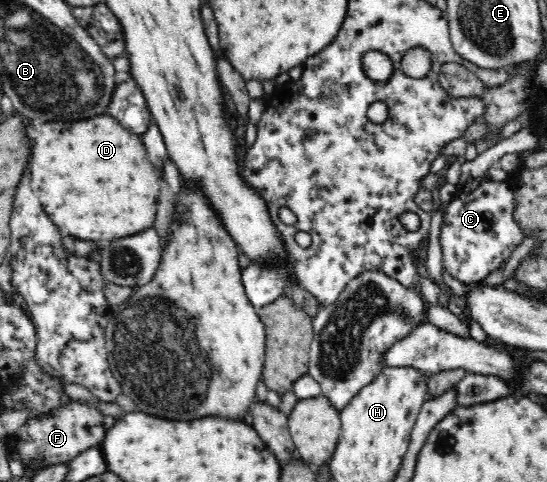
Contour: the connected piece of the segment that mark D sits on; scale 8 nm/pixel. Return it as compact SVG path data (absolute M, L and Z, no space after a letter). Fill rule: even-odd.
M99 113L85 121L43 123L39 127L31 127L27 133L33 139L29 161L29 181L33 193L37 193L45 213L63 235L85 241L111 241L153 227L159 197L159 177L145 155L139 135L123 129L109 113Z

